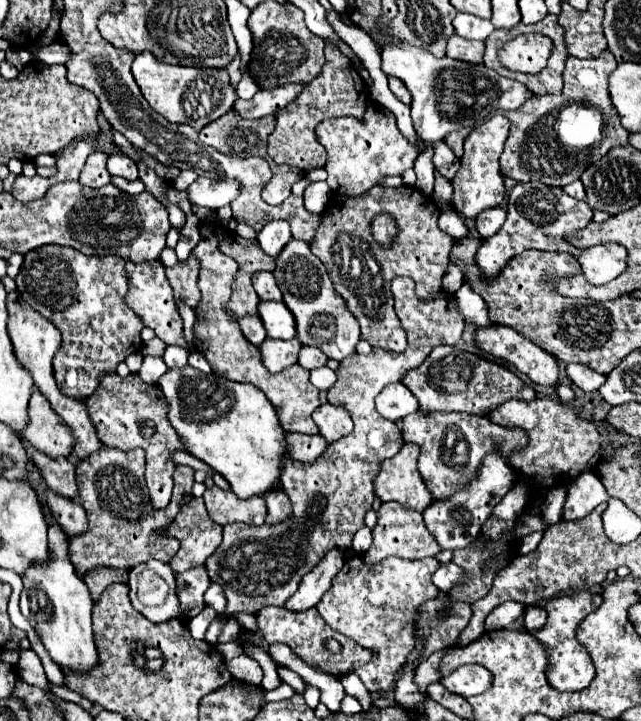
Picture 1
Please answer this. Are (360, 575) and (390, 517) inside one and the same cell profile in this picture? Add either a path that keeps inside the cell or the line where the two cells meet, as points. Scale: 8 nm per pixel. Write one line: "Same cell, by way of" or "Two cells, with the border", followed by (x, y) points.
Two cells, with the border (363, 556), (364, 564), (367, 567), (374, 567), (383, 559), (388, 559), (392, 556), (410, 560), (421, 560), (425, 557), (435, 556)

